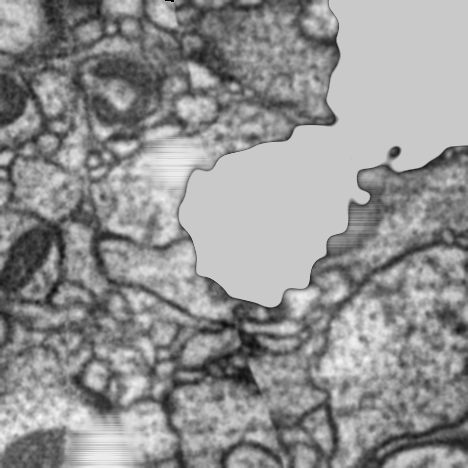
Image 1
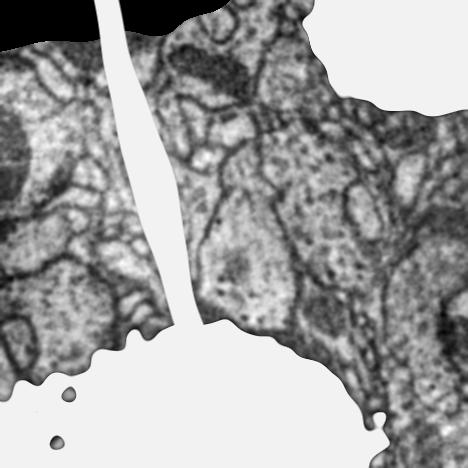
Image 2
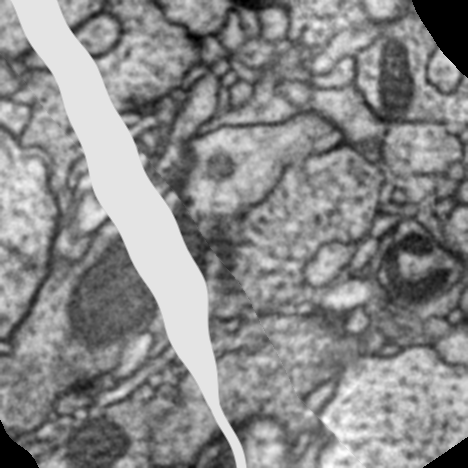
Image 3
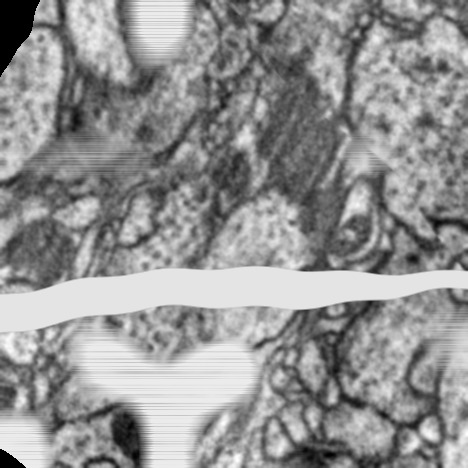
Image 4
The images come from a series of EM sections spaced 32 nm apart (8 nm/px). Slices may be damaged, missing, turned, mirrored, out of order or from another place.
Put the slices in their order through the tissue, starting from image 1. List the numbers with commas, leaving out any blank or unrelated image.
1, 3, 2, 4

